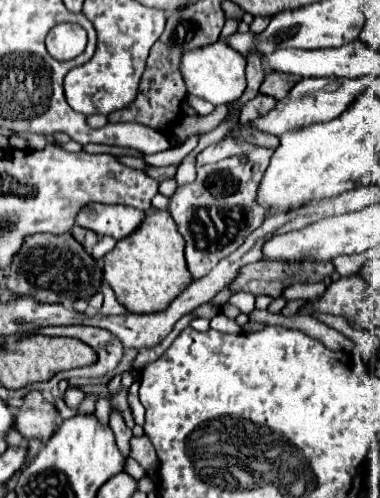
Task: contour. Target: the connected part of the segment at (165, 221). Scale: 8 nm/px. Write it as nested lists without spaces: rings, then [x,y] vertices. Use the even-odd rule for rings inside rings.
[[[154,208],[146,210],[142,224],[130,236],[118,240],[116,246],[104,256],[102,272],[104,280],[112,286],[116,298],[128,312],[144,314],[164,310],[166,304],[192,282],[184,260],[184,238],[180,236],[170,212],[160,212]]]

